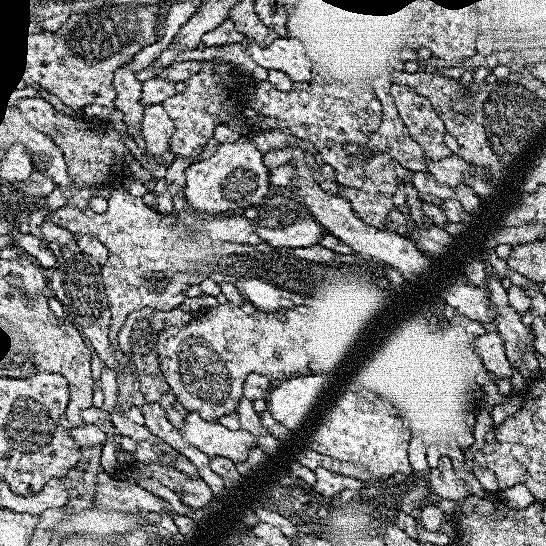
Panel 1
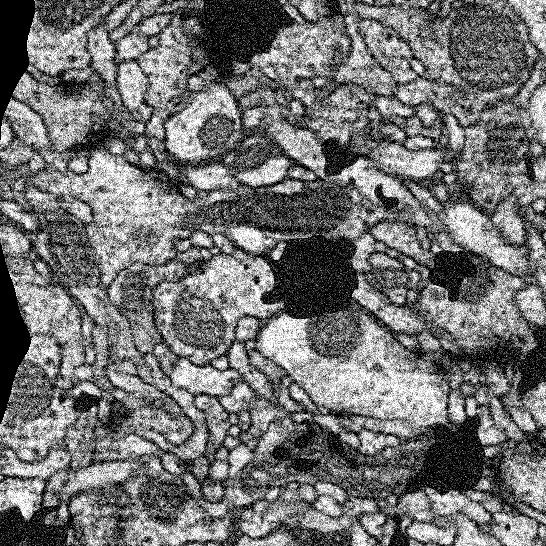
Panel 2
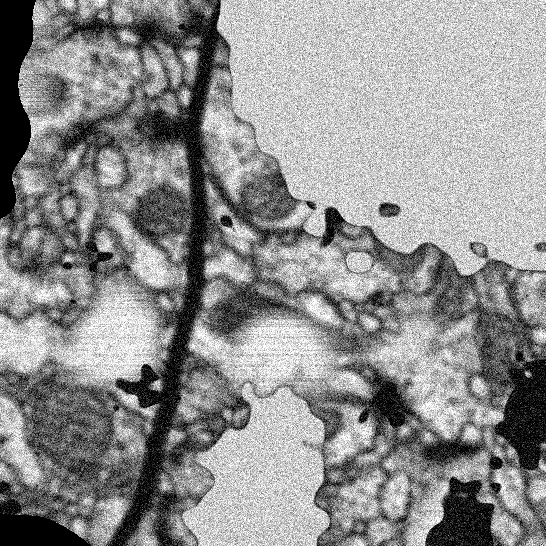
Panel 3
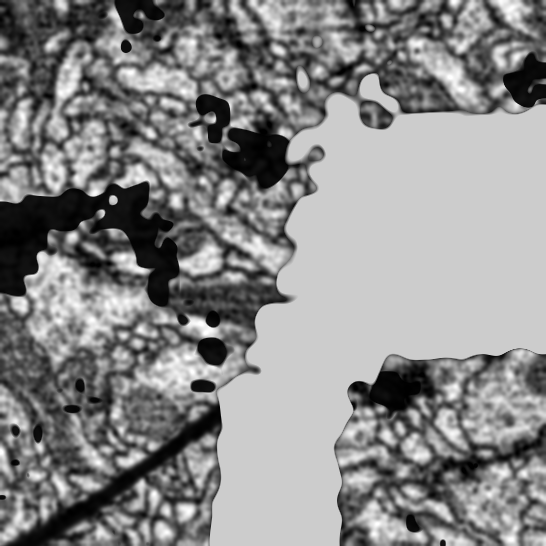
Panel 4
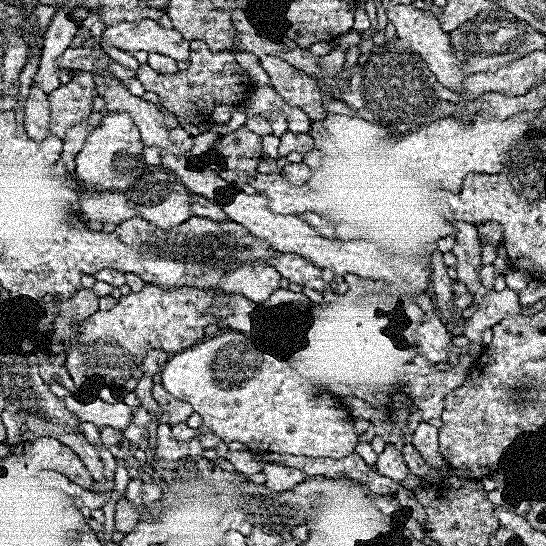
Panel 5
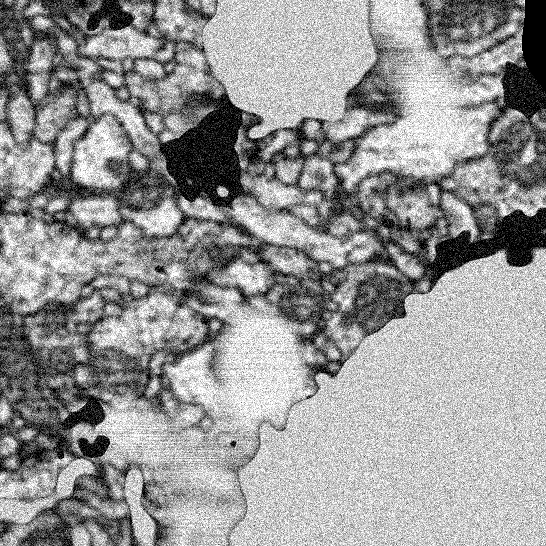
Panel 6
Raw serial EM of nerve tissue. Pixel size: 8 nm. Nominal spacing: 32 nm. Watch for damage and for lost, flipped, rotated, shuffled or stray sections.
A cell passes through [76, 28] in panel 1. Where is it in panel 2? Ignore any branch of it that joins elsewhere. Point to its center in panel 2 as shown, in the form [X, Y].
[51, 32]

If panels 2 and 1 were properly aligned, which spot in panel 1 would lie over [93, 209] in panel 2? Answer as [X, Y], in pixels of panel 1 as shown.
[109, 250]

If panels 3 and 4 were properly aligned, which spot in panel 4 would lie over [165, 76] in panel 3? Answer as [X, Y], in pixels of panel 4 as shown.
[439, 429]

